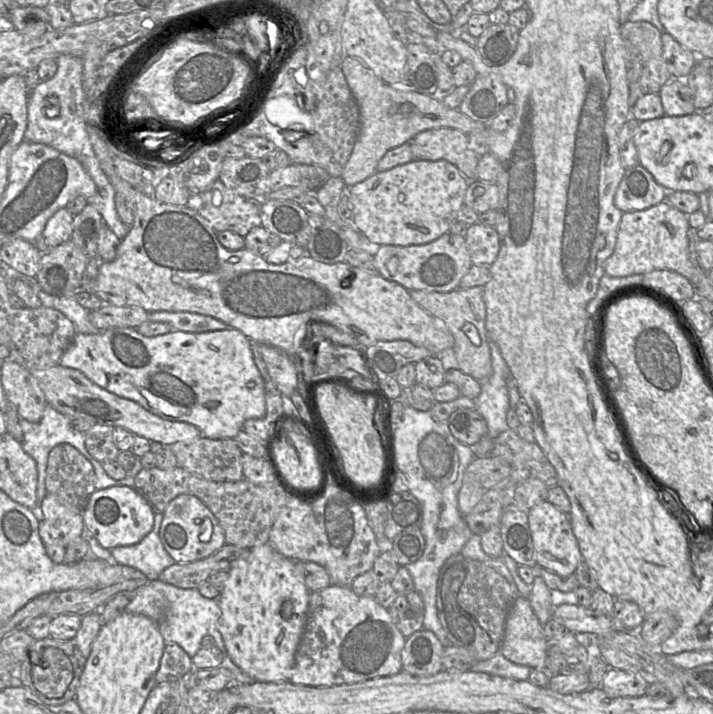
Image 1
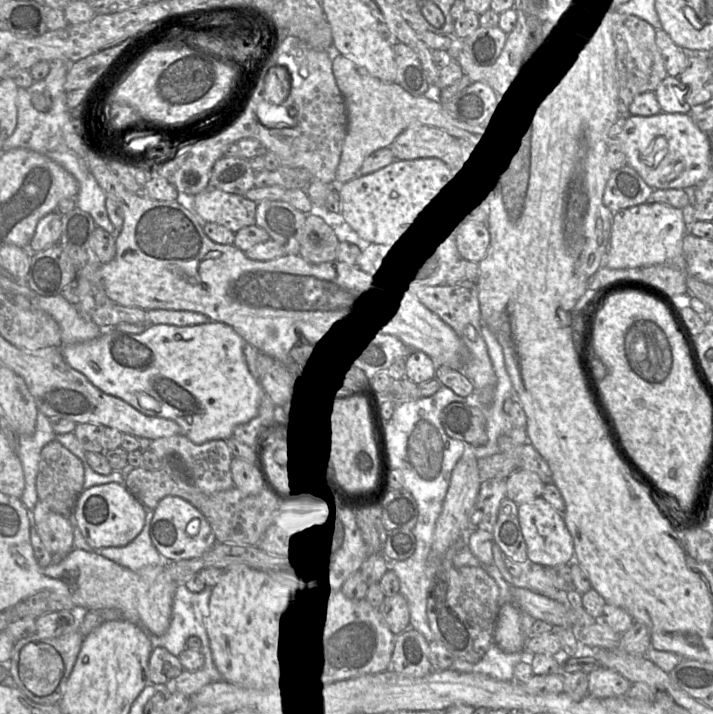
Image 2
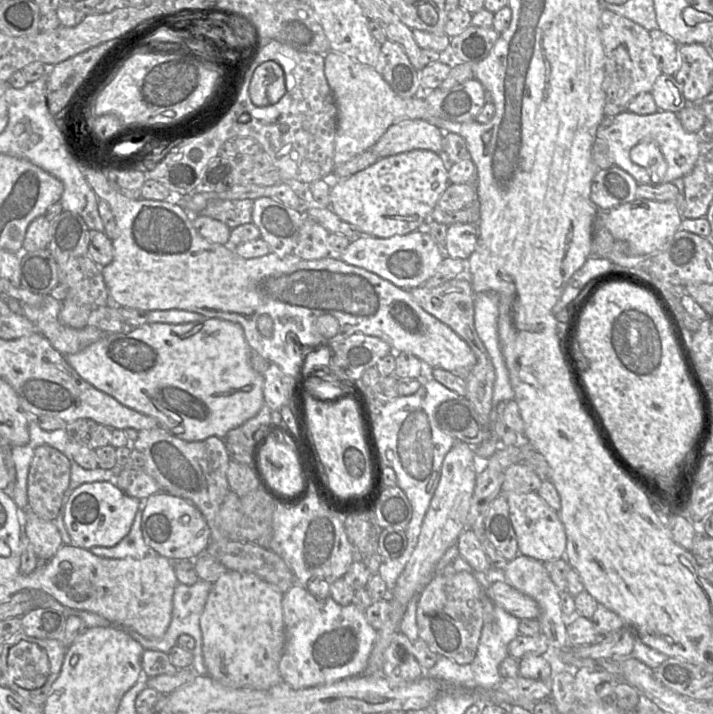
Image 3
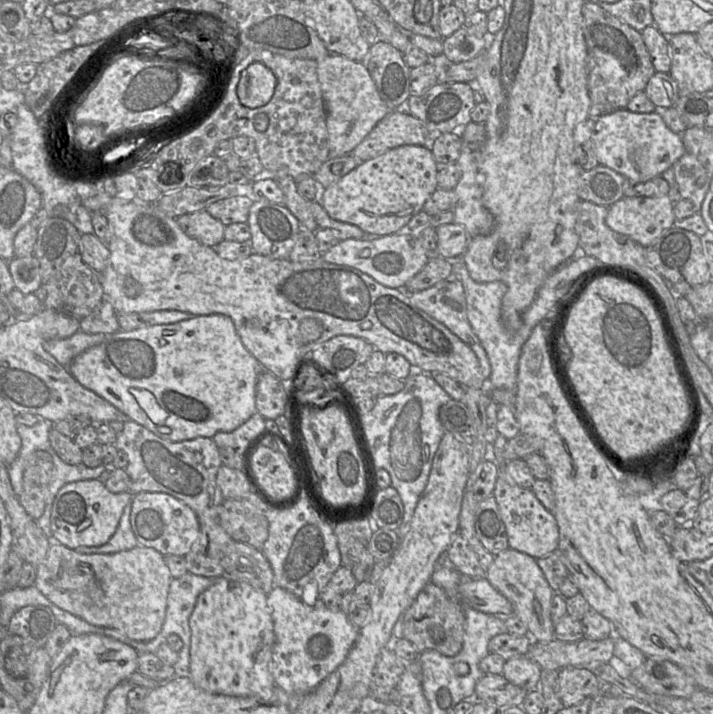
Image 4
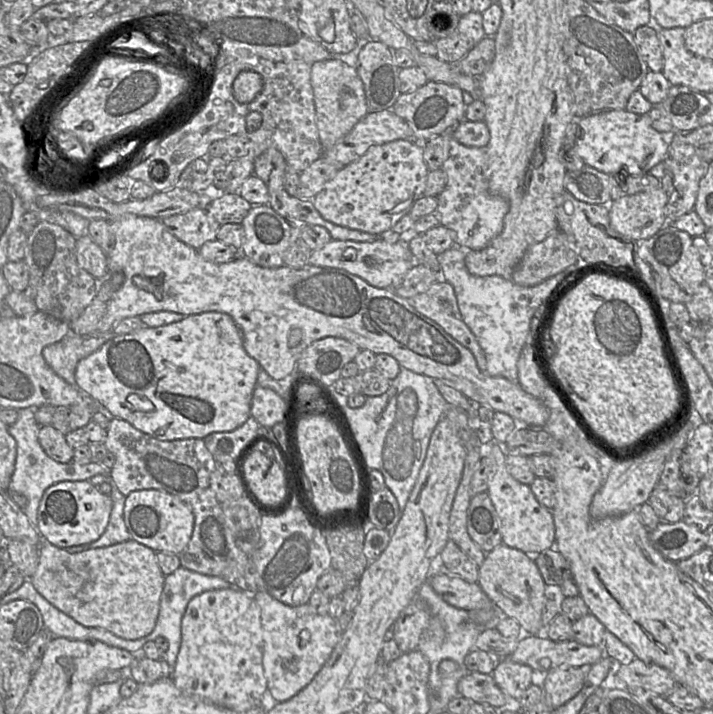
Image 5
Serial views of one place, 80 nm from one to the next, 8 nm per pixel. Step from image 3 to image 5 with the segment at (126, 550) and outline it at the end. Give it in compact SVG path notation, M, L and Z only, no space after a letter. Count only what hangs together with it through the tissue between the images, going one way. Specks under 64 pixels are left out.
M113 485L113 489L109 496L112 499L113 506L104 533L97 540L89 544L69 546L63 549L69 553L78 553L89 549L107 547L132 540L123 519L123 509L126 496L117 489L116 485Z

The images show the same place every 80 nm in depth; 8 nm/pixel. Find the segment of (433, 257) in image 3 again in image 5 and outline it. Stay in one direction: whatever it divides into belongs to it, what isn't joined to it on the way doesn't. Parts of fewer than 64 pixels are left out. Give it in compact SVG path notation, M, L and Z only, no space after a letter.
M332 239L323 248L312 251L309 264L345 270L377 288L397 285L411 267L418 265L406 241L387 242L382 239L373 242Z

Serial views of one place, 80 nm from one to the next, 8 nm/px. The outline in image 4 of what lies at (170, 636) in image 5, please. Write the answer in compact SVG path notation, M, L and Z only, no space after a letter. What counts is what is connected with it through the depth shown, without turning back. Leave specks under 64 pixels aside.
M187 572L179 578L172 578L168 590L166 614L162 629L154 639L146 641L144 652L155 653L160 645L166 643L170 635L177 635L181 638L181 640L183 641L183 647L179 652L179 659L177 663L173 665L175 677L189 675L191 642L189 619L194 610L199 595L210 588L213 585L214 581L215 579L213 578L194 575L190 572Z

